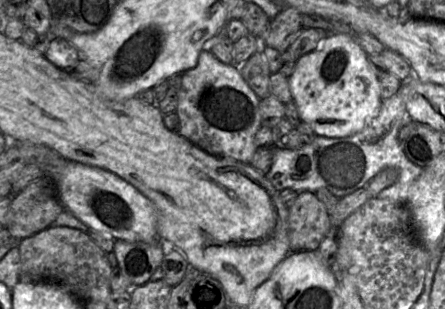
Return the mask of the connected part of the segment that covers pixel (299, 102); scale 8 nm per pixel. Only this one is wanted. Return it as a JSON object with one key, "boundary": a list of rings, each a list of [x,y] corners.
{"boundary":[[[331,33],[318,47],[297,60],[289,87],[302,121],[309,124],[317,136],[343,138],[362,131],[380,112],[379,79],[371,65],[368,54],[353,36],[345,33]]]}

